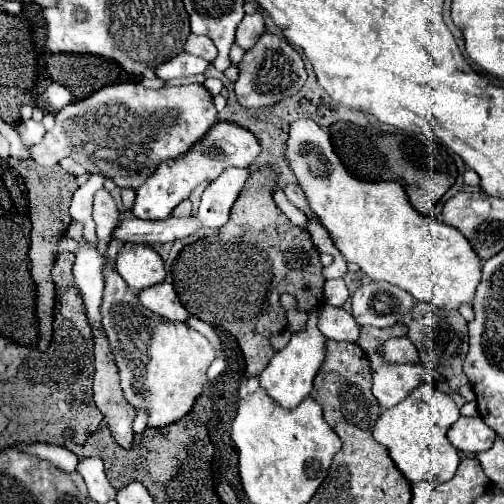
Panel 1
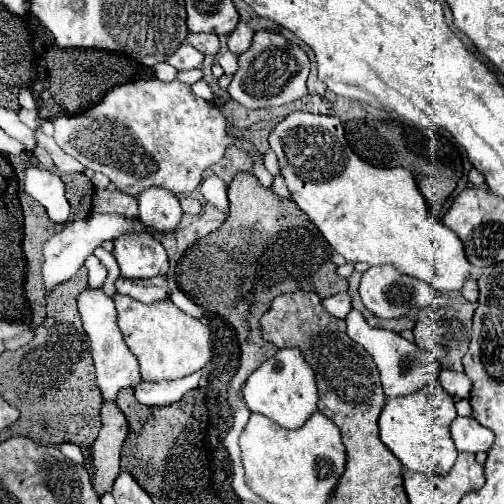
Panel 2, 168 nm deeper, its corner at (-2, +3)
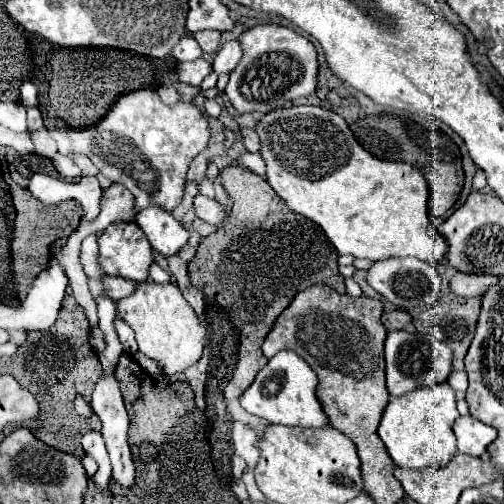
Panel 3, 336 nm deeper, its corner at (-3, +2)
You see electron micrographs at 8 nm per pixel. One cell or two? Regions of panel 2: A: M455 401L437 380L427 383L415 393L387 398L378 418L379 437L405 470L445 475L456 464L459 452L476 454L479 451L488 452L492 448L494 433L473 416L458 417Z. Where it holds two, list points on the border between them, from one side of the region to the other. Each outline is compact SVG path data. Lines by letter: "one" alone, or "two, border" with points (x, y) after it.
A: two, border (456, 415), (449, 425), (449, 430), (454, 446), (459, 451)

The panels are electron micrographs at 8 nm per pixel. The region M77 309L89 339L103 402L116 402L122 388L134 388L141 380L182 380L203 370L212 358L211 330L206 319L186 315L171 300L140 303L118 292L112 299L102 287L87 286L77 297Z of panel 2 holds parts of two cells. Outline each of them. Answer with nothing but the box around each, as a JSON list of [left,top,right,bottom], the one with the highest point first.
[[77,286,141,402],[114,293,212,382]]

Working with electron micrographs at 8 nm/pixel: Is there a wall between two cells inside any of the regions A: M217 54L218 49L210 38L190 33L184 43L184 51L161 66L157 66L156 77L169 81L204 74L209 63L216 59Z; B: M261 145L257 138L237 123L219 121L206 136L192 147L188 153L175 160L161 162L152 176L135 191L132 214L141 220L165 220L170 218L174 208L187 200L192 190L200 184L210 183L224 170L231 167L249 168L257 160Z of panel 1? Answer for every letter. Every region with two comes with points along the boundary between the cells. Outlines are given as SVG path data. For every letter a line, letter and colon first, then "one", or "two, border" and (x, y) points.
A: two, border (184, 51), (198, 55), (208, 63)
B: one

